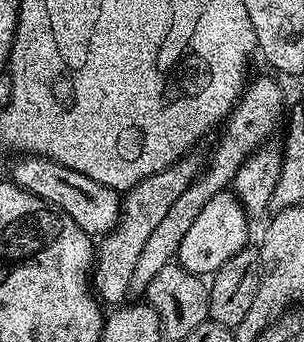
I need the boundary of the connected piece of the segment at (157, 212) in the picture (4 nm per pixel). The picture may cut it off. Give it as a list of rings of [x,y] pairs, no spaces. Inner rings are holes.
[[[195,154],[180,158],[176,164],[171,164],[165,170],[137,182],[132,188],[126,189],[121,200],[119,221],[115,228],[98,241],[95,248],[95,262],[91,270],[91,287],[98,299],[107,306],[119,306],[124,303],[130,291],[130,279],[136,267],[137,258],[149,239],[149,234],[164,220],[169,206],[180,197],[189,184],[199,176],[201,162]]]

